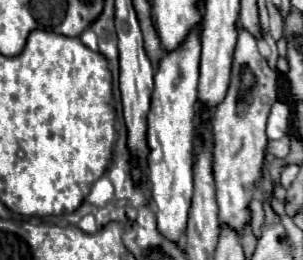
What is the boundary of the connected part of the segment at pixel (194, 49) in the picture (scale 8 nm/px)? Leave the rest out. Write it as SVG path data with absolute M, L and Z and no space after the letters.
M203 20L189 30L185 40L175 48L169 50L157 66L155 72L155 90L151 96L151 110L147 118L147 168L149 168L149 184L151 184L151 196L155 202L155 214L157 214L157 228L163 236L167 236L173 242L181 240L181 234L187 226L187 212L191 206L193 196L193 142L195 142L195 110L199 104L197 96L197 80L199 80L199 54L201 54L201 26Z

